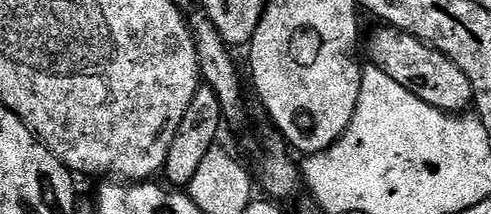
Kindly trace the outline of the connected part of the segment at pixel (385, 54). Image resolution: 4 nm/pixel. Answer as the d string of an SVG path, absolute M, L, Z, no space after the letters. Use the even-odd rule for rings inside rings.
M380 26L369 40L367 37L366 48L367 44L368 56L372 59L369 61L374 67L390 74L398 86L410 90L422 102L453 114L473 107L470 78L466 78L466 74L462 74L462 70L458 70L458 66L454 66L454 62L450 62L450 58L446 58L438 49L430 48L418 38L391 26Z

